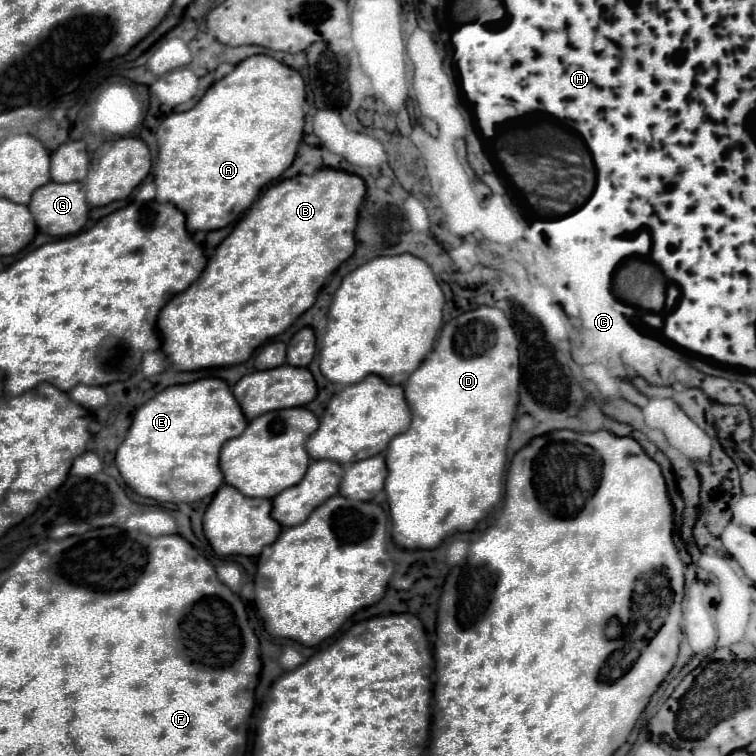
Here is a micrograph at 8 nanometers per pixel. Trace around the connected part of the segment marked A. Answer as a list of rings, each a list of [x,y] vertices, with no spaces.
[[[253,55],[241,61],[229,75],[215,81],[193,109],[173,113],[159,125],[159,157],[153,167],[153,179],[157,185],[155,199],[159,203],[169,201],[181,209],[187,217],[189,233],[213,231],[237,221],[237,217],[257,199],[259,191],[293,165],[297,147],[303,139],[303,103],[305,83],[295,69],[269,55]]]

